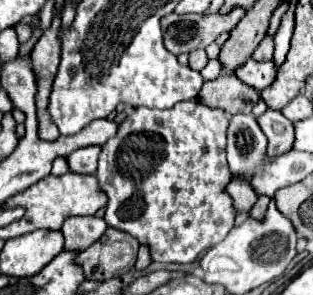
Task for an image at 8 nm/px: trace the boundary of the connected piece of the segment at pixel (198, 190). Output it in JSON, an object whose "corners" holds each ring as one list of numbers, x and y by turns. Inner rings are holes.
{"corners":[[200,100,178,102,170,110,158,110,158,108,134,108,134,110,130,110,126,120,120,124,120,130,118,130,116,138,110,138,102,146,102,154,100,154,100,162,98,162,98,172,96,172,98,180,100,180,100,188,108,194,108,206,106,206,106,216,104,216,108,226,124,230,124,232,132,234,134,238,138,238,140,244,150,246,154,262,180,262,180,264,194,262,202,252,206,252,212,246,220,244,228,236,228,232,232,230,234,216,236,216,232,200,228,198,228,194,224,194,224,186,232,178,232,174,228,170,228,162,226,162,226,128,228,128,228,122,230,122,230,118,228,118,228,114,224,110,208,108]]}

